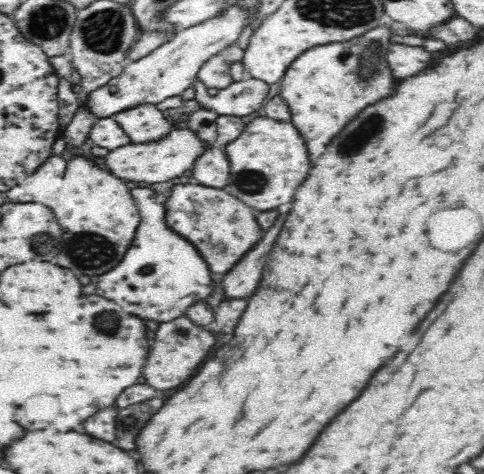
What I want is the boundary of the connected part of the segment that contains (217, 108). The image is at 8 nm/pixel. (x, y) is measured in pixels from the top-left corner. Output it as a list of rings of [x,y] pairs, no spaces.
[[[254,78],[236,81],[215,96],[208,95],[208,87],[200,80],[193,86],[196,102],[219,116],[255,115],[262,110],[269,90],[268,84]]]

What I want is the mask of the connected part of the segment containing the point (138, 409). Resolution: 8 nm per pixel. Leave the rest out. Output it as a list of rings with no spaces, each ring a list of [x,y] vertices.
[[[160,394],[160,398],[152,398],[148,402],[128,406],[120,410],[118,416],[118,442],[116,446],[122,446],[124,450],[138,450],[136,438],[142,432],[142,428],[148,424],[148,420],[166,404],[170,394]]]

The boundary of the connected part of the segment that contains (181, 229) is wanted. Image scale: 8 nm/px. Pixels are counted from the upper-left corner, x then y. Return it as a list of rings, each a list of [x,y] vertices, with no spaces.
[[[178,184],[172,187],[170,197],[165,201],[166,221],[182,236],[192,240],[202,256],[216,274],[230,272],[264,236],[262,228],[254,218],[254,210],[238,198],[226,194],[225,190],[200,184]]]

